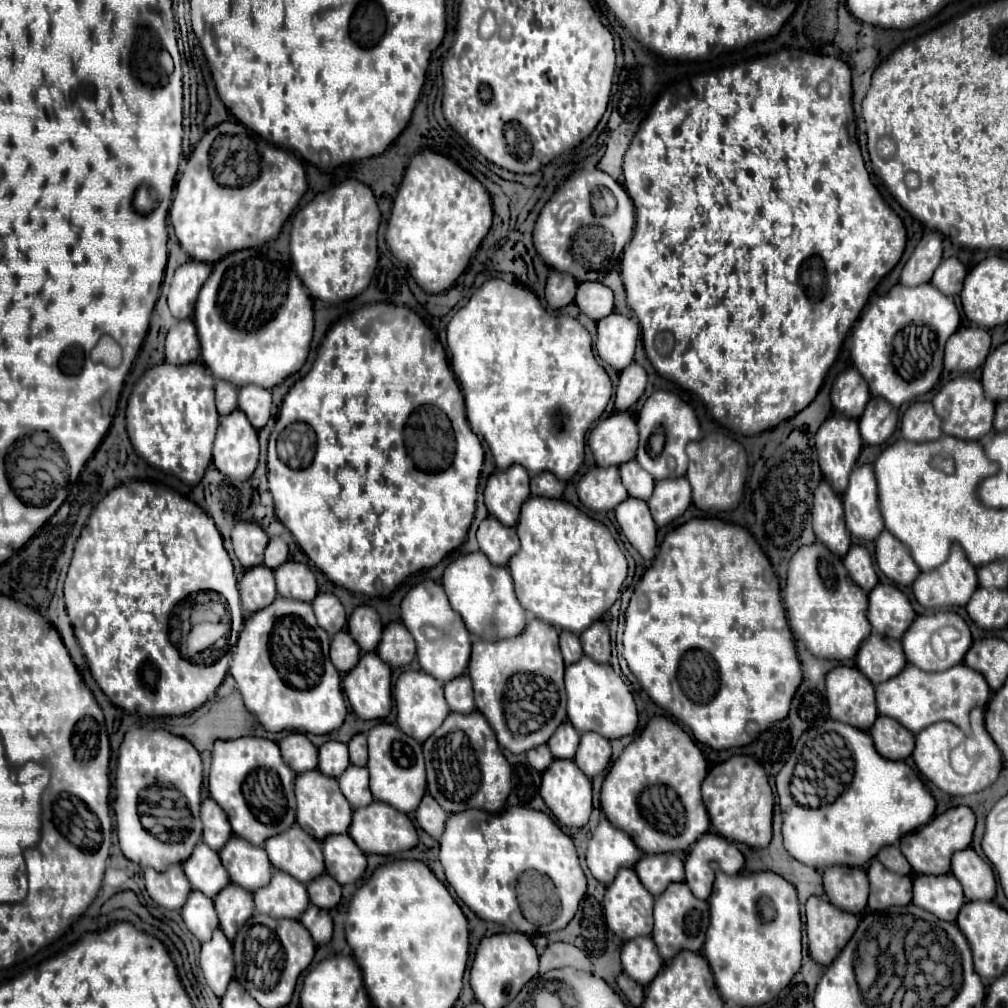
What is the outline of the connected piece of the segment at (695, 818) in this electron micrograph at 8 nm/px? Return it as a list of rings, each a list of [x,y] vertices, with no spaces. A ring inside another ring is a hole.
[[[655,716],[641,732],[641,736],[635,738],[613,762],[609,774],[603,780],[601,810],[613,826],[619,826],[619,830],[631,834],[635,846],[639,846],[639,850],[645,854],[685,854],[691,848],[691,842],[709,830],[709,814],[701,800],[701,782],[705,776],[707,760],[691,736],[675,722],[663,716]]]

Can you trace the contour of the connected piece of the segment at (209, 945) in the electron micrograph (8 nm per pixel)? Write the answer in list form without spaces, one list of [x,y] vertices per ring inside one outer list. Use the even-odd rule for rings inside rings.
[[[215,930],[213,938],[209,942],[203,942],[199,966],[203,970],[209,988],[215,992],[217,998],[221,998],[235,972],[231,942],[225,938],[221,930]]]

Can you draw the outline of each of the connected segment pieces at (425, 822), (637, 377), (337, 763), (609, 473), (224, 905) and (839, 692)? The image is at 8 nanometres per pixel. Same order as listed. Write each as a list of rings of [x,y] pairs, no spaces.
[[[425,794],[417,812],[415,812],[415,818],[419,822],[419,826],[433,838],[439,838],[445,830],[445,822],[447,822],[447,814],[445,810],[435,802],[435,798],[431,798],[431,794]]]
[[[631,364],[627,366],[621,376],[619,376],[619,386],[617,386],[617,394],[615,394],[615,408],[625,412],[629,410],[645,392],[647,386],[647,374],[639,364]]]
[[[331,740],[319,748],[319,766],[317,766],[319,772],[331,778],[339,778],[339,774],[343,774],[347,766],[349,766],[349,752],[343,742]]]
[[[593,468],[577,484],[577,494],[583,506],[593,512],[607,512],[627,500],[629,494],[619,478],[619,468]]]
[[[229,884],[217,894],[213,902],[219,914],[221,930],[227,934],[229,940],[233,940],[239,926],[243,926],[243,922],[247,922],[247,918],[251,918],[253,914],[251,892],[243,890],[241,886]]]
[[[837,666],[827,674],[827,704],[833,720],[859,730],[869,730],[877,718],[873,684],[851,666]]]

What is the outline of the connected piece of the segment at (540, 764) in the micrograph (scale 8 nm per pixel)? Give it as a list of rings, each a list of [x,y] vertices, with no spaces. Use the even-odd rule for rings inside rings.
[[[543,744],[543,746],[537,746],[537,748],[529,750],[529,752],[527,752],[527,760],[529,760],[529,764],[531,764],[537,772],[543,772],[543,770],[547,770],[547,766],[553,762],[553,756],[551,756],[549,748]]]

